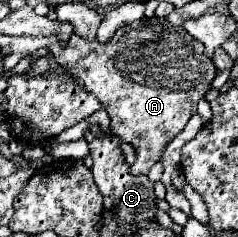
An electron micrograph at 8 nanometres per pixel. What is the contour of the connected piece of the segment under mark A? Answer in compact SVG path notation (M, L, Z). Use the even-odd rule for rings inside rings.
M143 18L143 20L137 20L137 22L133 22L133 24L129 24L129 26L123 26L123 28L119 28L117 32L115 32L115 36L111 38L111 42L107 42L107 44L101 44L101 42L97 42L97 40L83 40L81 36L71 36L71 40L67 42L67 44L63 44L63 48L59 48L59 40L55 40L53 42L53 50L49 50L51 52L51 56L53 56L53 60L55 60L55 64L57 66L61 66L65 72L69 72L87 92L91 92L99 102L101 102L101 108L105 108L107 110L107 114L109 114L109 118L111 118L111 124L109 124L109 130L111 130L111 134L113 136L119 136L123 142L127 142L127 144L131 144L133 146L133 150L135 150L135 164L131 166L131 174L149 174L149 170L151 170L151 166L155 164L155 162L159 162L161 160L161 156L163 156L163 152L165 152L165 148L173 142L173 138L185 128L185 124L189 122L189 118L197 112L197 102L205 96L205 92L211 88L211 82L213 82L213 78L217 76L217 68L215 68L215 64L213 64L213 60L211 58L207 58L205 54L203 54L203 44L199 44L199 40L195 40L195 38L191 38L187 32L183 32L183 28L173 28L165 18Z

